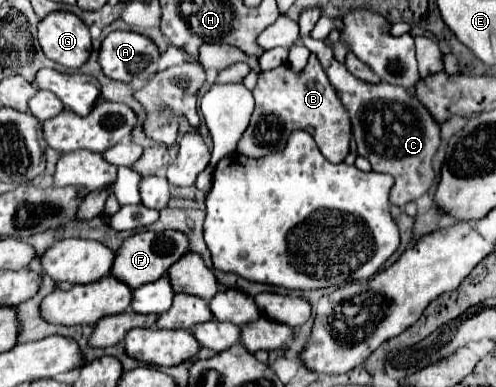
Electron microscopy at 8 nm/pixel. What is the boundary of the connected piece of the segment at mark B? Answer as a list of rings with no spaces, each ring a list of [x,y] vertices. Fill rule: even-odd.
[[[310,54],[308,64],[302,72],[294,72],[288,64],[282,64],[270,72],[262,72],[252,92],[256,108],[246,132],[238,140],[238,154],[244,154],[248,158],[268,156],[270,152],[282,150],[294,130],[304,130],[312,134],[320,152],[332,164],[340,164],[348,156],[348,146],[352,138],[350,120],[340,98],[336,96],[336,90],[328,84],[328,78],[314,54]]]

